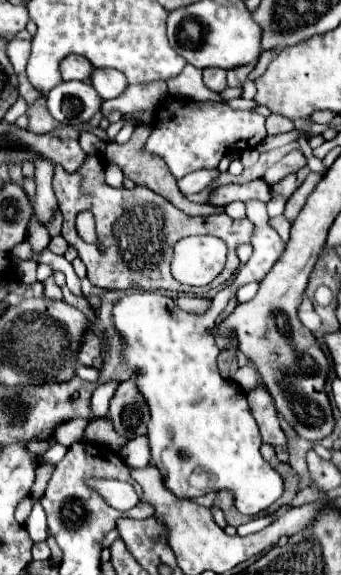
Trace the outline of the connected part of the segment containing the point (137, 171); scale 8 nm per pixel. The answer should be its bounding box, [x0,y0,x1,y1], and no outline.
[104,126,224,216]

